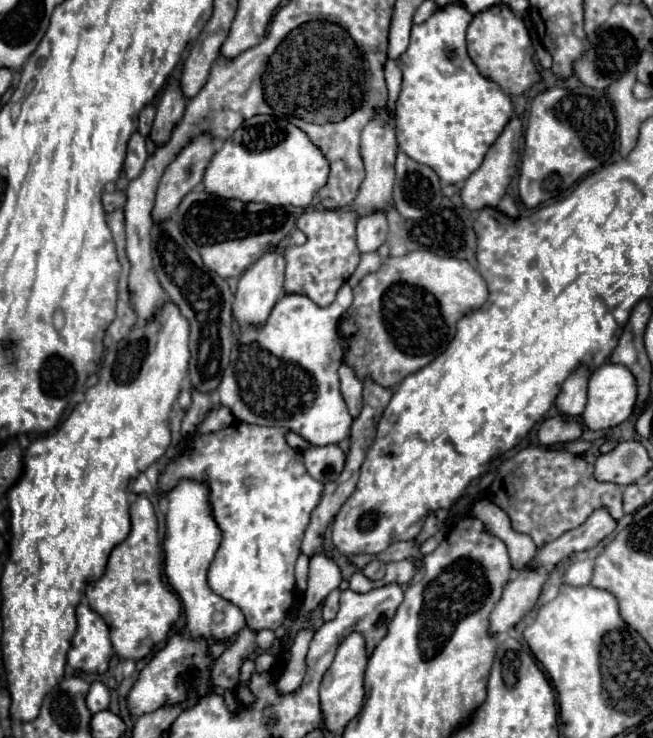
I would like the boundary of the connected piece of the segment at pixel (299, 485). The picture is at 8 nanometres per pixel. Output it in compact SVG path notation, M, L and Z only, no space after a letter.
M234 423L230 425L228 429L224 431L216 431L212 435L194 435L192 439L192 445L186 449L184 455L180 455L178 459L170 461L166 471L160 475L160 487L164 493L168 493L182 477L190 477L190 479L196 479L196 481L206 481L210 485L210 503L212 503L212 515L218 523L218 527L222 529L222 543L220 543L220 549L216 553L216 559L212 561L212 567L208 571L208 583L212 587L214 593L218 593L220 597L228 599L230 603L234 603L236 607L242 609L244 617L246 617L246 623L250 629L254 631L260 631L260 629L272 629L276 631L284 617L286 617L286 611L292 607L292 601L294 601L294 565L296 565L296 559L300 555L300 541L304 537L304 531L308 527L308 519L312 515L312 511L316 509L316 503L320 503L320 495L324 495L324 485L316 479L312 479L312 475L308 475L306 467L304 467L304 455L290 447L286 443L286 435L290 433L288 427L260 427L260 425L252 425L252 423Z

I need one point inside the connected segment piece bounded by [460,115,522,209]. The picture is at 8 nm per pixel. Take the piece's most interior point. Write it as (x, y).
(486, 186)

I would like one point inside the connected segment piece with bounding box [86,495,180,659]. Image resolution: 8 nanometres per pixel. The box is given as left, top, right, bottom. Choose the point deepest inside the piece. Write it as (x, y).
(131, 596)

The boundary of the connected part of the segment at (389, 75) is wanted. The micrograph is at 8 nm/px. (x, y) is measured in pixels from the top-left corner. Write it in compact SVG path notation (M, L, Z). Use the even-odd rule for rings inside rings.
M392 59L386 61L384 75L386 75L386 83L388 83L388 109L394 113L394 103L400 93L400 81L402 81L402 73L400 73L400 67L396 65L396 61L392 61Z

